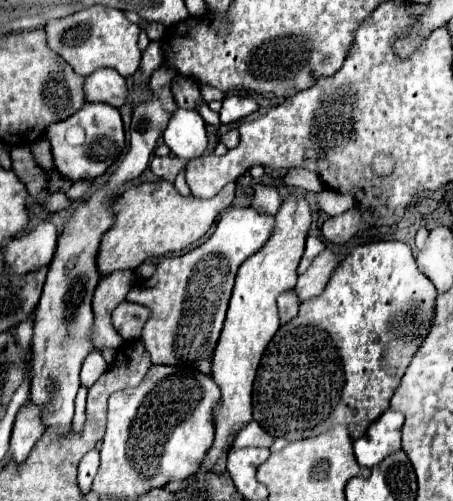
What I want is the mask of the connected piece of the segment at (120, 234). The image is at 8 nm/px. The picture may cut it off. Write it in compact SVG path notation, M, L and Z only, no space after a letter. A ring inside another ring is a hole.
M166 180L146 182L124 190L112 204L114 224L102 236L96 266L102 276L108 276L118 270L134 270L152 256L162 256L168 252L180 252L196 240L204 238L208 228L214 224L214 218L224 212L235 198L236 184L228 184L222 192L210 200L196 200L180 196L174 186Z

